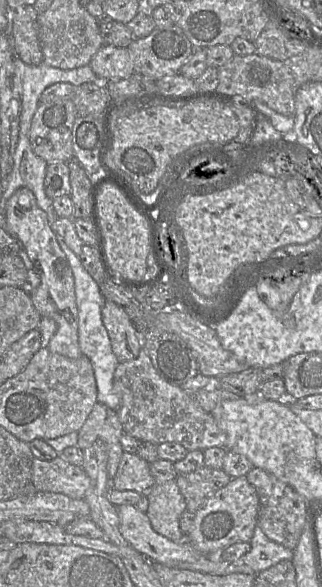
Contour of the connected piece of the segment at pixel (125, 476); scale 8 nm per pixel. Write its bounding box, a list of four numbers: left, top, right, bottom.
[111,452,155,493]

